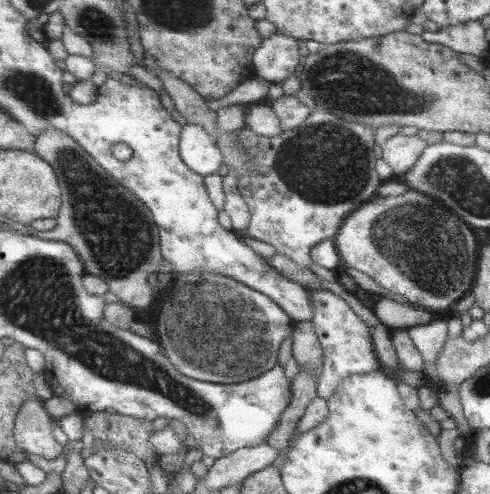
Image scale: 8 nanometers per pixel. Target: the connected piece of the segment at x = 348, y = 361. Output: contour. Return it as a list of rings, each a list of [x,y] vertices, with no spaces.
[[[320,287],[311,289],[315,306],[315,315],[312,322],[324,349],[324,370],[318,377],[319,397],[310,403],[306,414],[300,419],[297,431],[294,433],[288,449],[302,433],[307,433],[310,429],[321,425],[330,416],[329,399],[343,383],[343,380],[350,375],[371,373],[371,371],[384,369],[374,347],[373,333],[371,333],[369,325],[351,309],[351,305],[343,297],[339,297],[329,289]]]

